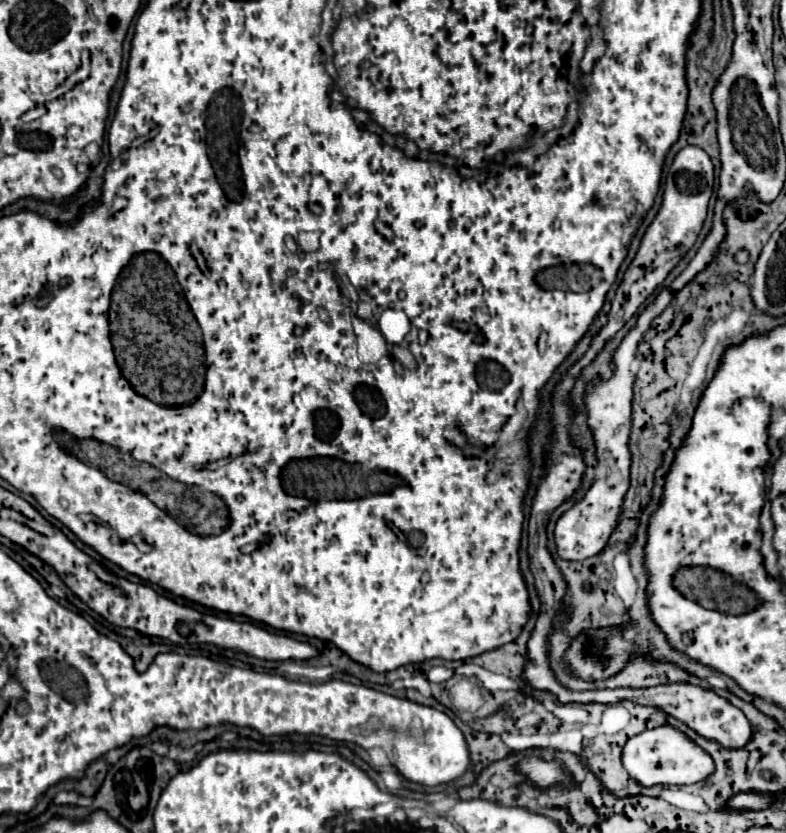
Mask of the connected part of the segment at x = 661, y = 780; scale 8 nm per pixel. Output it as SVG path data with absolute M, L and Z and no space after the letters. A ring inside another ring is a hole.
M658 726L652 730L644 730L630 738L624 746L622 762L630 776L640 782L642 786L682 786L682 784L696 784L714 774L714 762L708 752L704 752L696 742L692 742L682 730L674 726Z

